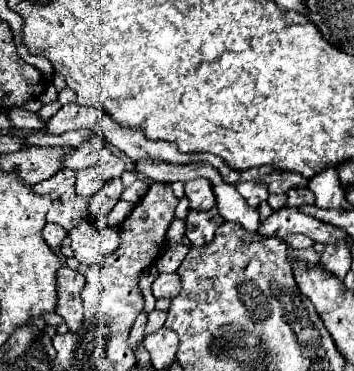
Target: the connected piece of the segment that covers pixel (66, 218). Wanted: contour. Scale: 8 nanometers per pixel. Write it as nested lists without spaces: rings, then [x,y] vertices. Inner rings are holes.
[[[64,168],[62,172],[54,174],[52,178],[36,184],[32,190],[38,194],[46,194],[52,198],[52,210],[48,212],[46,220],[60,224],[62,228],[70,230],[78,226],[82,220],[88,218],[88,198],[78,196],[74,192],[74,178],[76,172]]]

